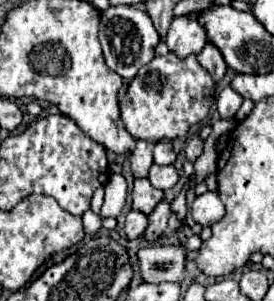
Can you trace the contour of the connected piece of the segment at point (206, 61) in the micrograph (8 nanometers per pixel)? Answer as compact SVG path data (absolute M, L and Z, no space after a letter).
M205 44L203 52L197 56L197 60L199 60L199 64L211 74L211 78L213 78L215 82L219 82L219 80L225 76L225 72L227 72L227 64L223 62L223 56L221 56L219 50L215 50L215 46L211 46L211 44Z

